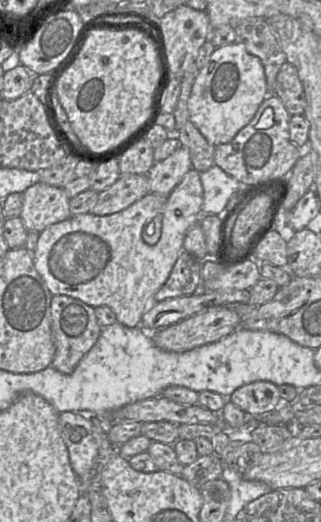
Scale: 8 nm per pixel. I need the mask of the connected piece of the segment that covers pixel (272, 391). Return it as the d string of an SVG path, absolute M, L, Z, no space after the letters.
M256 381L236 389L229 400L248 417L263 416L281 404L279 387L268 381Z

